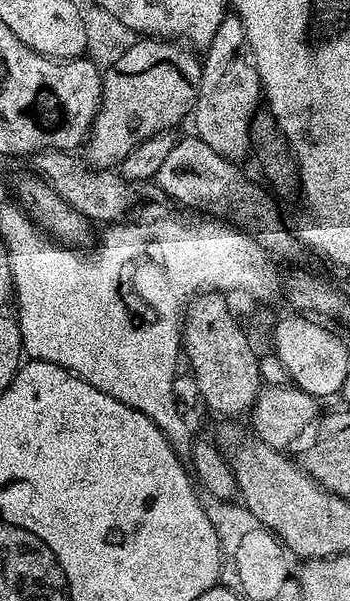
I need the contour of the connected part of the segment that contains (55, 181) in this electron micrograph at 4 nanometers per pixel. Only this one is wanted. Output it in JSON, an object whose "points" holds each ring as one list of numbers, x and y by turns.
{"points":[[39,150,29,155,28,162,35,175,46,181,68,205,91,223,118,224,127,217,133,206,139,205,134,183,126,181,121,173,110,168,89,168,81,157,69,150]]}

